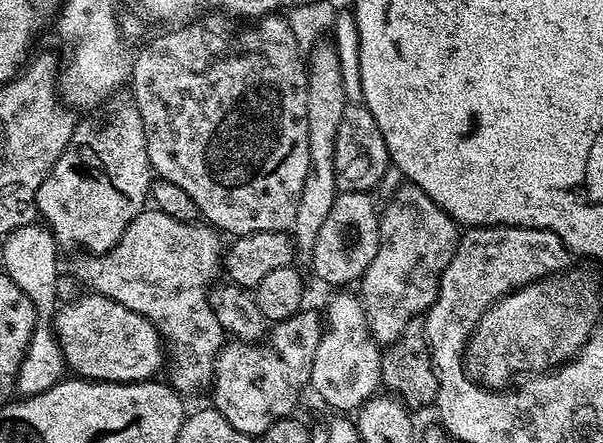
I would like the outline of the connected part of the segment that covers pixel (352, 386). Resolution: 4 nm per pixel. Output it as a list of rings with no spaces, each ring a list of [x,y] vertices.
[[[338,291],[334,298],[324,308],[324,328],[320,347],[316,347],[312,359],[309,388],[318,392],[318,397],[326,405],[331,405],[334,411],[357,411],[365,401],[370,400],[379,392],[382,385],[382,349],[374,336],[370,334],[366,312],[361,300],[354,297],[350,291]]]

